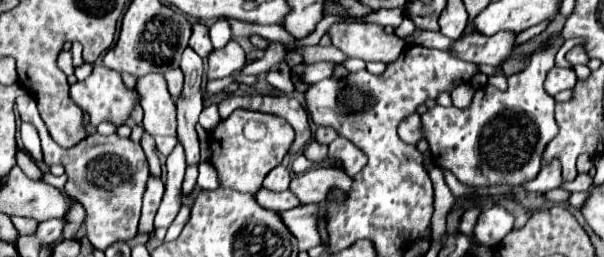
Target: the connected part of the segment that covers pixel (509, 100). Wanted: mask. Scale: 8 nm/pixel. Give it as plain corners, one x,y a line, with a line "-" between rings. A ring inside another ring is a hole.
556,34
534,50
528,68
508,78
506,92
486,84
474,94
468,108
430,106
428,112
422,114
422,124
428,128
432,158
443,168
452,170
462,184
472,188
518,188
534,180
540,172
546,144
558,134
558,122
554,118
556,102
544,90
544,80
554,66
554,56
562,42
564,38

